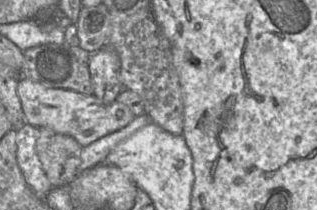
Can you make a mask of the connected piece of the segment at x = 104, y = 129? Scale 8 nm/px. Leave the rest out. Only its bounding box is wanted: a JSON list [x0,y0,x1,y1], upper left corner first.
[17,78,136,146]

